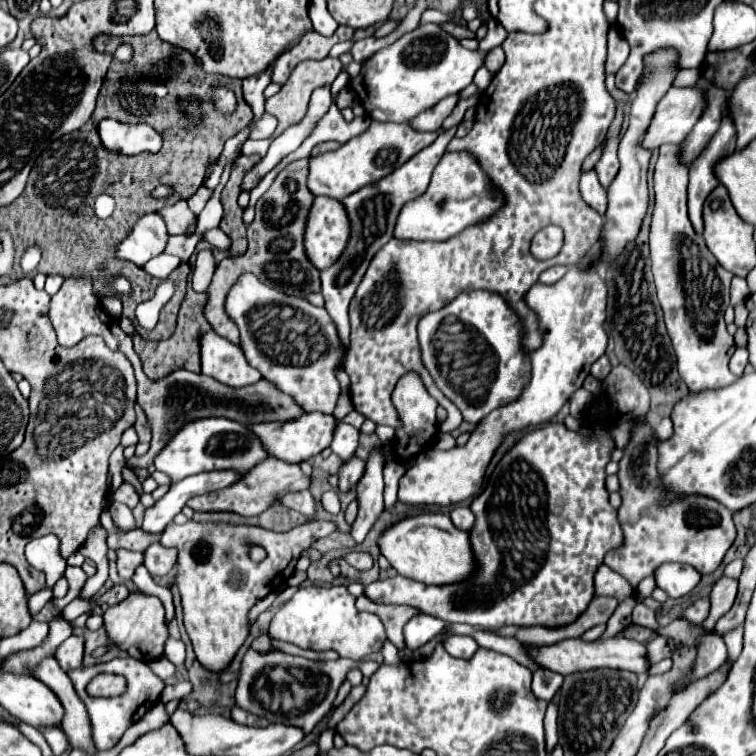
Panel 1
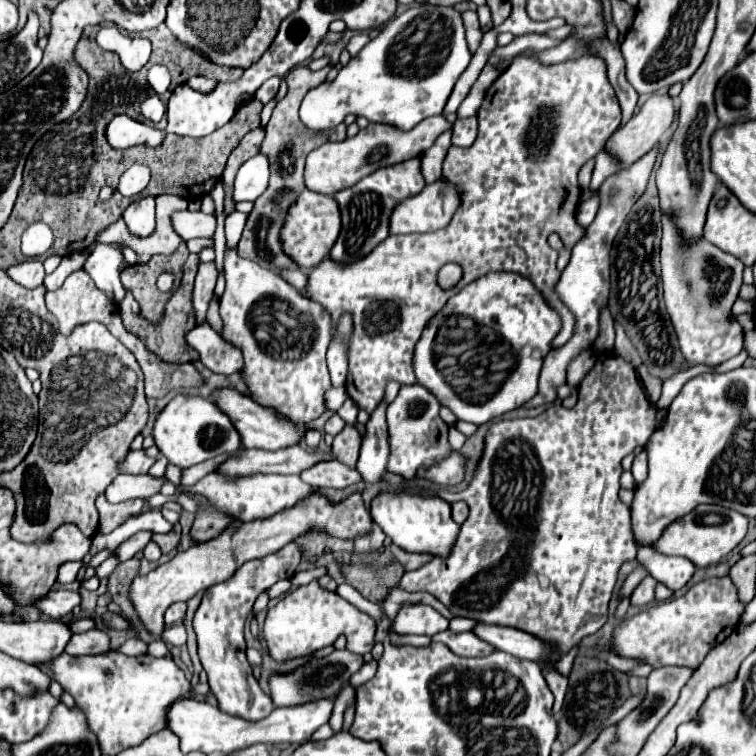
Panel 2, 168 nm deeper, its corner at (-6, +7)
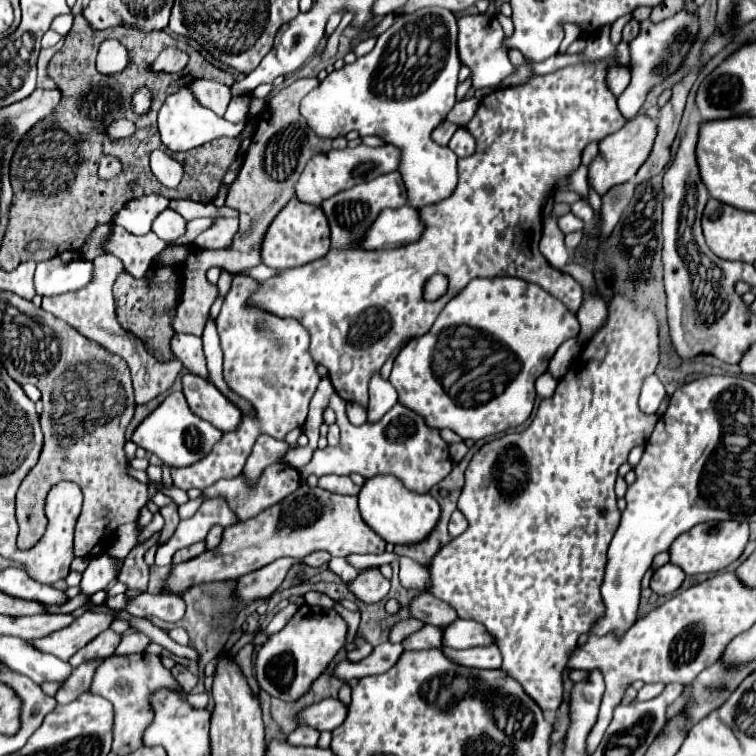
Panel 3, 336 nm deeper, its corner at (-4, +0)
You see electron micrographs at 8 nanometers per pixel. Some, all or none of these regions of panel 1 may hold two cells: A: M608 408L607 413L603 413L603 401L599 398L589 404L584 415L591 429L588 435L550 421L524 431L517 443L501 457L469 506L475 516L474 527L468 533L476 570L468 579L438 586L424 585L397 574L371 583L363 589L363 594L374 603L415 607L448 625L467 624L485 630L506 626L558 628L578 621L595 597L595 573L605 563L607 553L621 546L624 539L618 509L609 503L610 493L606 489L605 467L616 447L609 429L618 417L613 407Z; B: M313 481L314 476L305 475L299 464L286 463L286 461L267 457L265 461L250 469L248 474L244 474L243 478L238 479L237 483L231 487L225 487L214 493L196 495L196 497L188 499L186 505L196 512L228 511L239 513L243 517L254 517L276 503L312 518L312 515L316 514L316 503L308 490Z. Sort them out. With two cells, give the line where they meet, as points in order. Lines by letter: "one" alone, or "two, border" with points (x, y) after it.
A: one
B: two, border (307, 490), (296, 490), (282, 494), (275, 502)

